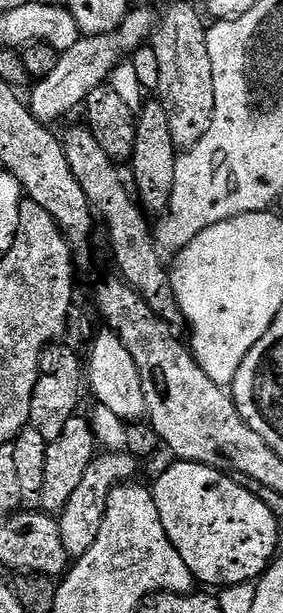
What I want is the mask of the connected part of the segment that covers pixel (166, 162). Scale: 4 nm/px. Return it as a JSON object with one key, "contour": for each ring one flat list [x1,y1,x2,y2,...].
{"contour":[[160,100,155,101,145,101,136,115,136,140,130,167,132,166,132,178,136,181,134,190,138,195,140,206,149,215,160,216,167,211,174,196,174,172,178,147,174,144,174,135,170,132,170,116,166,112,164,103]]}

